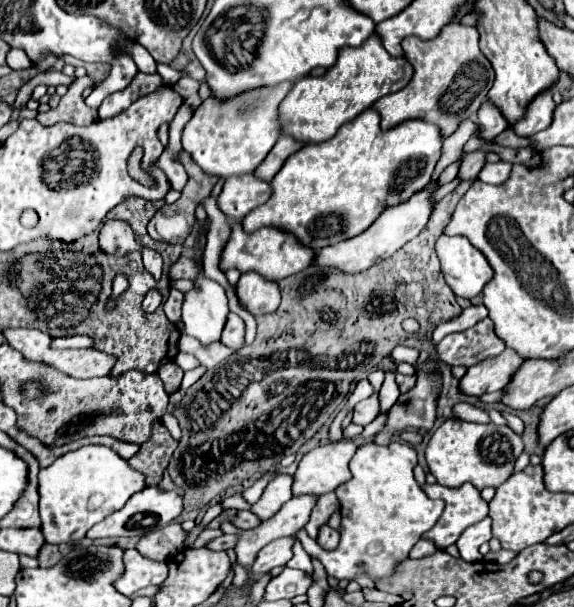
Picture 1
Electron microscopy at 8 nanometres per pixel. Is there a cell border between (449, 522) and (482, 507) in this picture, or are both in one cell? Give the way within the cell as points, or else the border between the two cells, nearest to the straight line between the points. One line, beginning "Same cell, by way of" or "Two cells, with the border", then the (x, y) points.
Same cell, by way of (468, 518)

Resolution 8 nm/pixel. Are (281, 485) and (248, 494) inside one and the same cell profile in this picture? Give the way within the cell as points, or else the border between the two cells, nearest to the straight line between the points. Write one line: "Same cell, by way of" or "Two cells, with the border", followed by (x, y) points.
Two cells, with the border (252, 505), (258, 502), (260, 496), (262, 496), (262, 494), (264, 493), (264, 488), (266, 488), (266, 486), (275, 478), (276, 473)

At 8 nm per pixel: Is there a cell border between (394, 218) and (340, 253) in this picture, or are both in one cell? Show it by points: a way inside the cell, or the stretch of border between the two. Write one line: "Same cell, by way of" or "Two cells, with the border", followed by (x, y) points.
Same cell, by way of (368, 245)

